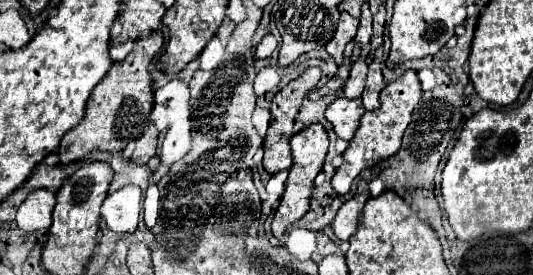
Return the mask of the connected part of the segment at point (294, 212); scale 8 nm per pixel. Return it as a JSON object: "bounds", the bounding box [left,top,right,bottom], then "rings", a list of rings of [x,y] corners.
{"bounds":[272,125,328,239],"rings":[[[308,125],[290,139],[290,147],[292,147],[294,163],[292,163],[292,169],[290,169],[290,175],[288,175],[288,181],[286,181],[286,191],[280,199],[280,207],[274,213],[274,221],[272,221],[272,235],[276,239],[280,239],[286,233],[286,229],[294,221],[302,219],[306,215],[306,211],[310,209],[310,193],[312,193],[312,187],[314,187],[314,177],[320,173],[326,151],[328,151],[328,135],[326,135],[322,125]]]}

